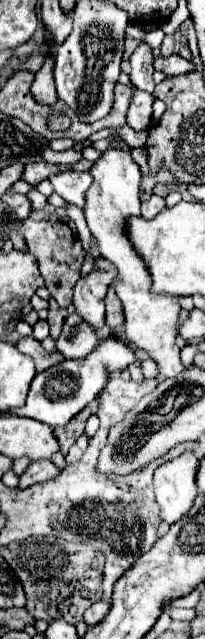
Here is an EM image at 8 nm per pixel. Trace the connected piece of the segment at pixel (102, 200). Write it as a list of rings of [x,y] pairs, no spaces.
[[[119,146],[107,148],[91,166],[91,176],[93,176],[93,184],[87,190],[87,204],[85,204],[85,220],[87,226],[93,234],[93,238],[97,240],[97,250],[105,260],[111,260],[117,268],[117,280],[115,280],[115,290],[119,300],[123,302],[123,310],[125,310],[125,338],[131,342],[133,348],[141,348],[149,358],[153,358],[159,364],[159,372],[165,378],[177,376],[185,370],[185,366],[179,360],[179,346],[175,342],[177,338],[177,316],[179,316],[179,302],[169,296],[169,294],[151,294],[151,276],[147,272],[147,266],[143,264],[141,256],[133,250],[131,242],[125,236],[125,220],[129,216],[137,216],[139,214],[139,182],[141,182],[141,168],[139,164],[133,160],[129,150],[123,150]]]

